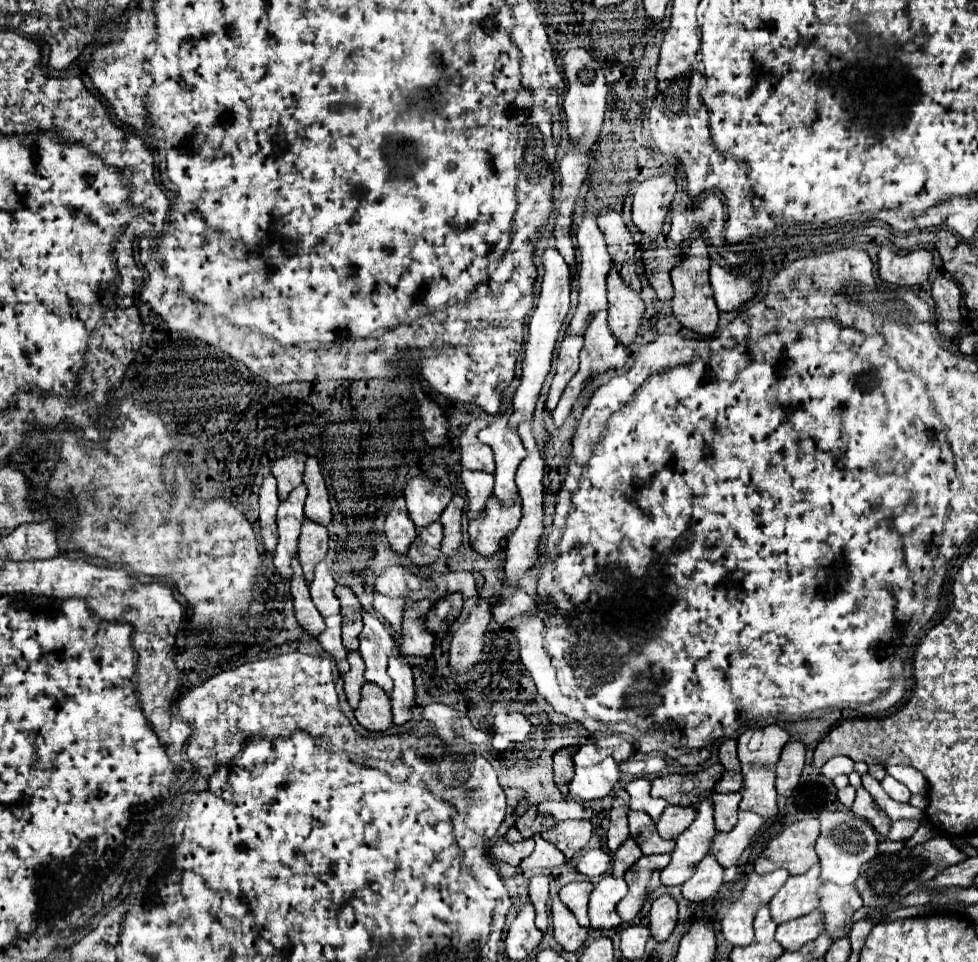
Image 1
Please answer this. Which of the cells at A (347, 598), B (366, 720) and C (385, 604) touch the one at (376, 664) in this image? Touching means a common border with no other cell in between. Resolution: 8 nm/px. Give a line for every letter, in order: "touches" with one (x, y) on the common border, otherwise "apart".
A: touches (361, 630)
B: touches (378, 686)
C: touches (389, 627)

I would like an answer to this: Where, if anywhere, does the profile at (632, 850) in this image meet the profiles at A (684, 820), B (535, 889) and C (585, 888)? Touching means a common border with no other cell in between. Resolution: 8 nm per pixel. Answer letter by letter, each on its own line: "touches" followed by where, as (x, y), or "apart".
A: apart
B: apart
C: apart

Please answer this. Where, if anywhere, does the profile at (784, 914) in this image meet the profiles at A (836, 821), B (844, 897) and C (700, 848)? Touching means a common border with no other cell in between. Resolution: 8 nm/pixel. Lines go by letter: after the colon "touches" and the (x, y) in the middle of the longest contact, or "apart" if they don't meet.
A: touches (820, 872)
B: touches (819, 894)
C: apart

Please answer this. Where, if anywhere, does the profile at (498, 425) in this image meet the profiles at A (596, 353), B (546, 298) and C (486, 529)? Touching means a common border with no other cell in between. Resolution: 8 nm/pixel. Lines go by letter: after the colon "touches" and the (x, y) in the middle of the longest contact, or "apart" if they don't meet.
A: apart
B: touches (508, 421)
C: touches (501, 502)

